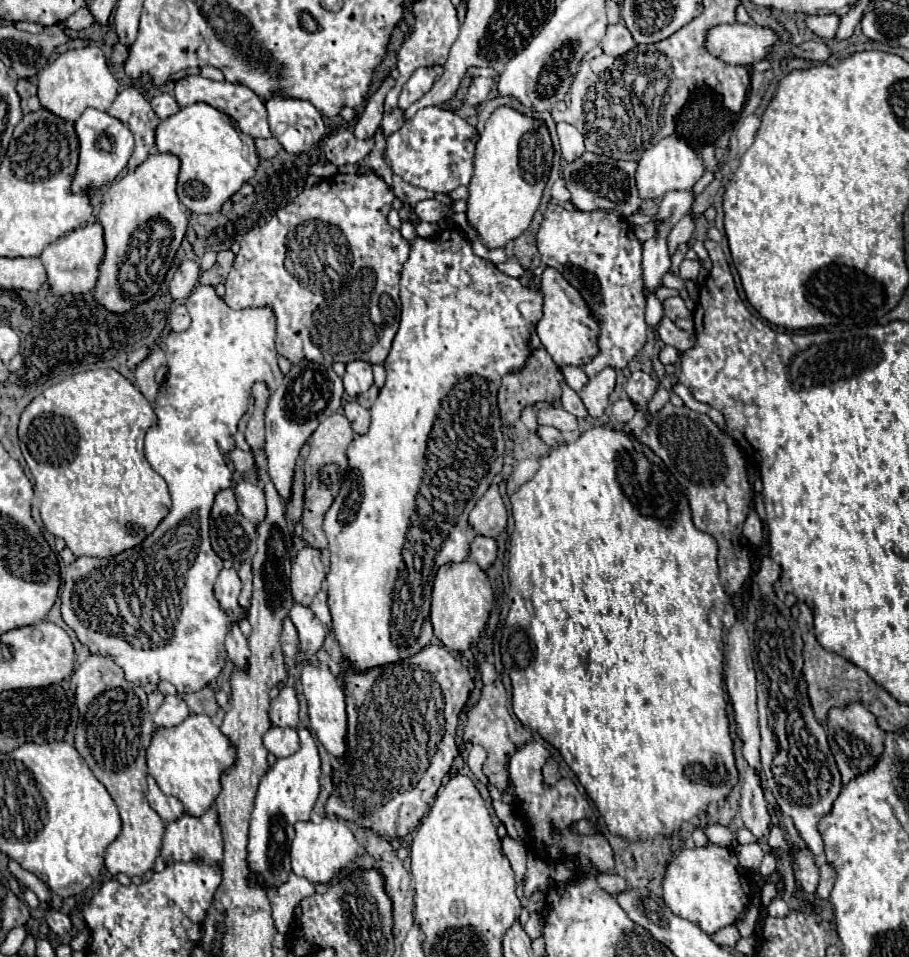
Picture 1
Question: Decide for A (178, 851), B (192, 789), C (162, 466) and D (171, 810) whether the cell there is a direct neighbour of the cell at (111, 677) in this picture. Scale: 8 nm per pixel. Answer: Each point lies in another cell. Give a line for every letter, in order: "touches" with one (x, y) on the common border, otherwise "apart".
A: touches (162, 838)
B: touches (146, 750)
C: touches (120, 667)
D: touches (150, 804)

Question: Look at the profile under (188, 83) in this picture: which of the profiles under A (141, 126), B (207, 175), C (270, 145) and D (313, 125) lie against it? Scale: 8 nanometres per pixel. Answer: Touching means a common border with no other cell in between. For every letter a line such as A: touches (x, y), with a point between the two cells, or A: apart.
A: apart
B: touches (224, 113)
C: touches (263, 137)
D: touches (267, 118)

